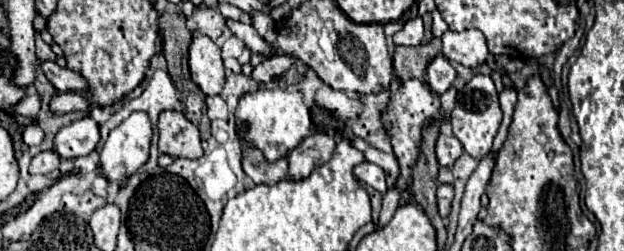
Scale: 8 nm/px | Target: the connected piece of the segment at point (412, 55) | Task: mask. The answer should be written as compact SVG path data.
M436 37L428 41L426 45L396 47L392 65L394 65L394 73L398 75L400 83L408 79L420 79L426 85L426 67L440 53L440 49L442 49L442 41Z

